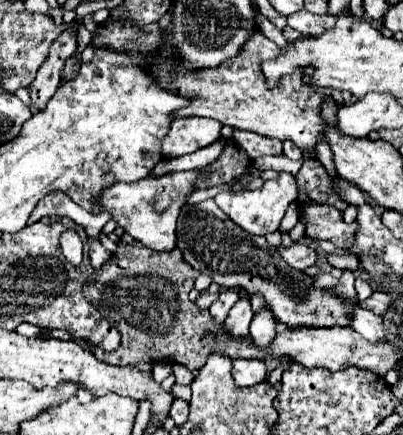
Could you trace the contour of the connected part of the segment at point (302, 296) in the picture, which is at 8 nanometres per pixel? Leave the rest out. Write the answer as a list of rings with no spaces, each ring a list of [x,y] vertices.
[[[204,202],[204,208],[184,208],[178,218],[176,236],[178,248],[192,268],[208,274],[226,290],[244,290],[250,296],[262,294],[272,314],[290,328],[350,326],[342,298],[312,288],[312,278],[290,268],[264,236],[250,236],[240,230],[240,226],[236,226],[214,202]]]

